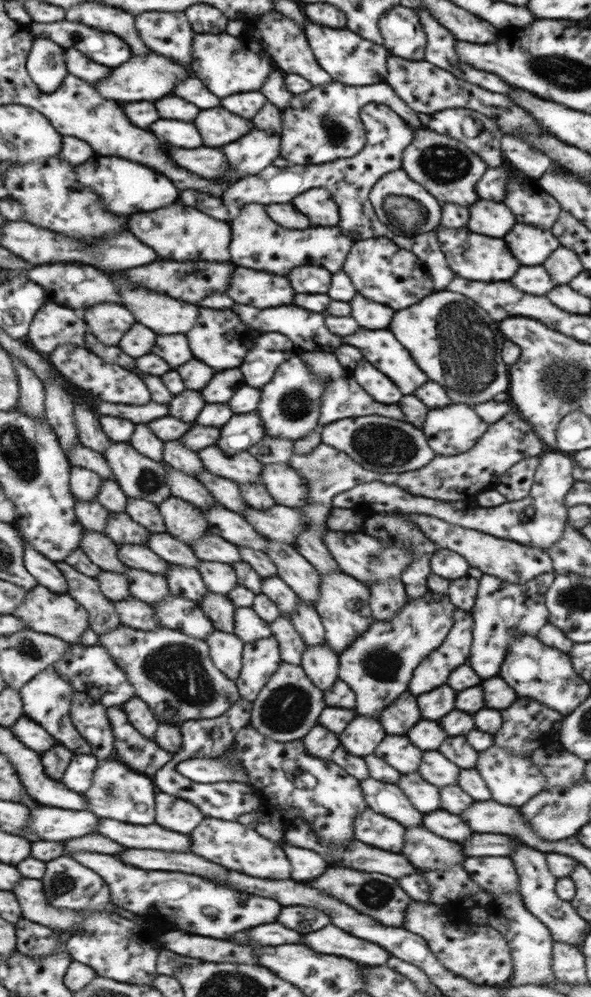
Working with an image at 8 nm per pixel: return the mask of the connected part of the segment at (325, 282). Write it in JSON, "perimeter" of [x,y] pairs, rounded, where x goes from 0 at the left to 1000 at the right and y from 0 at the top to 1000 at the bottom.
{"perimeter":[[[508,267],[487,275],[487,281],[501,293],[511,295],[553,295],[558,277],[563,275],[538,267]]]}

